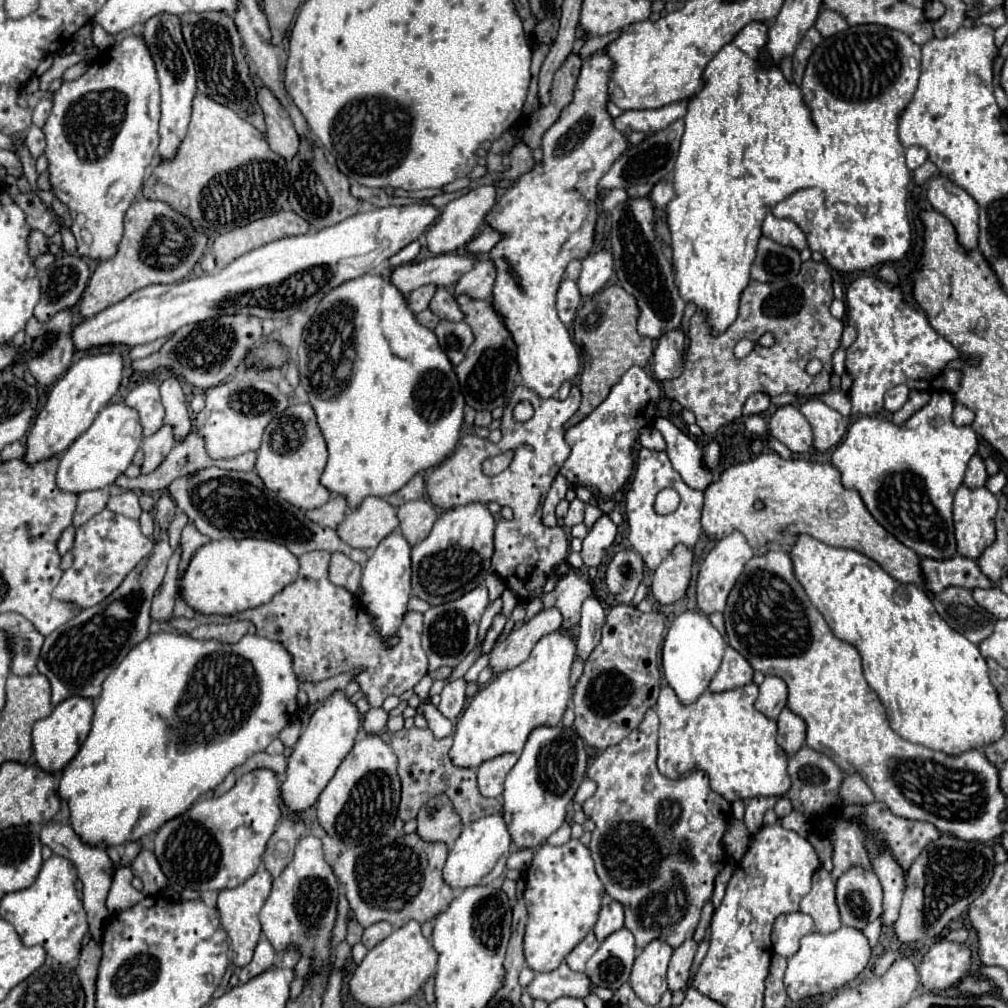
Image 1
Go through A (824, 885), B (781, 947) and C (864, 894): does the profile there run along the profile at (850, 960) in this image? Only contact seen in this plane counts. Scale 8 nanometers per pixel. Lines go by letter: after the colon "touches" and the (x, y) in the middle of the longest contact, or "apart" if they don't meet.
A: touches (827, 933)
B: touches (798, 945)
C: touches (852, 927)

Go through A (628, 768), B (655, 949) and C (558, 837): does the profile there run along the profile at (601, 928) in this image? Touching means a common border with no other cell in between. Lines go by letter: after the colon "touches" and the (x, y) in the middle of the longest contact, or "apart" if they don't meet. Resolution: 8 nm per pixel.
A: touches (623, 910)
B: apart
C: apart

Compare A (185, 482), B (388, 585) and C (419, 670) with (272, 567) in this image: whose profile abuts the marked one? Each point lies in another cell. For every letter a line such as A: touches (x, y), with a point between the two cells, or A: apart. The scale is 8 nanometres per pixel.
A: touches (259, 538)
B: apart
C: touches (258, 605)

